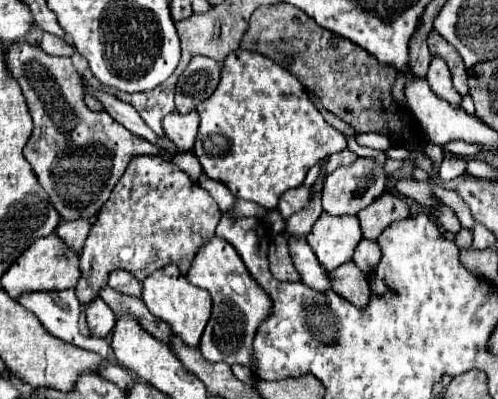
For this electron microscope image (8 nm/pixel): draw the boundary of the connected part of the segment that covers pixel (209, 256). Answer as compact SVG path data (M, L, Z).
M214 237L200 249L190 271L186 273L186 279L212 295L212 315L200 341L204 359L210 363L224 361L228 365L242 365L252 369L252 341L256 337L260 321L268 317L272 301L268 301L268 293L264 293L264 289L260 289L260 285L252 281L252 275L248 273L236 249L224 239Z

